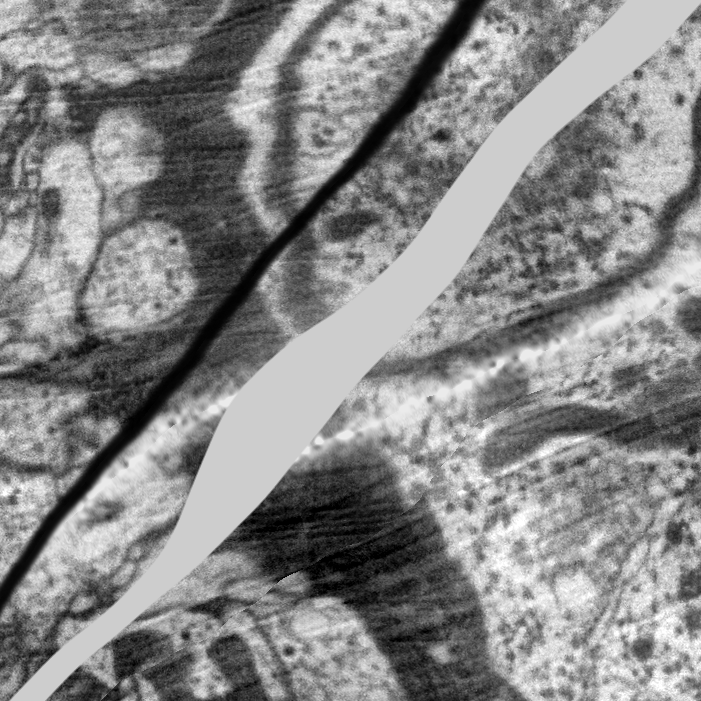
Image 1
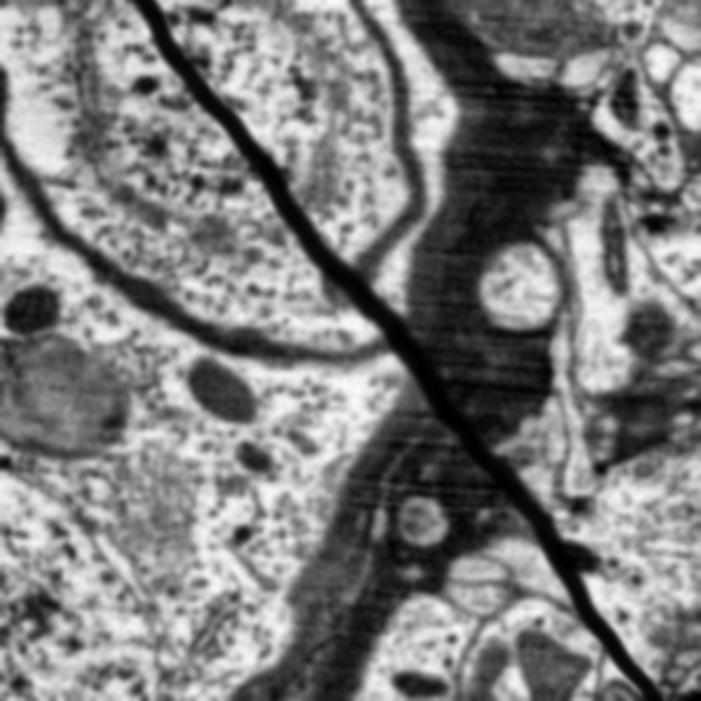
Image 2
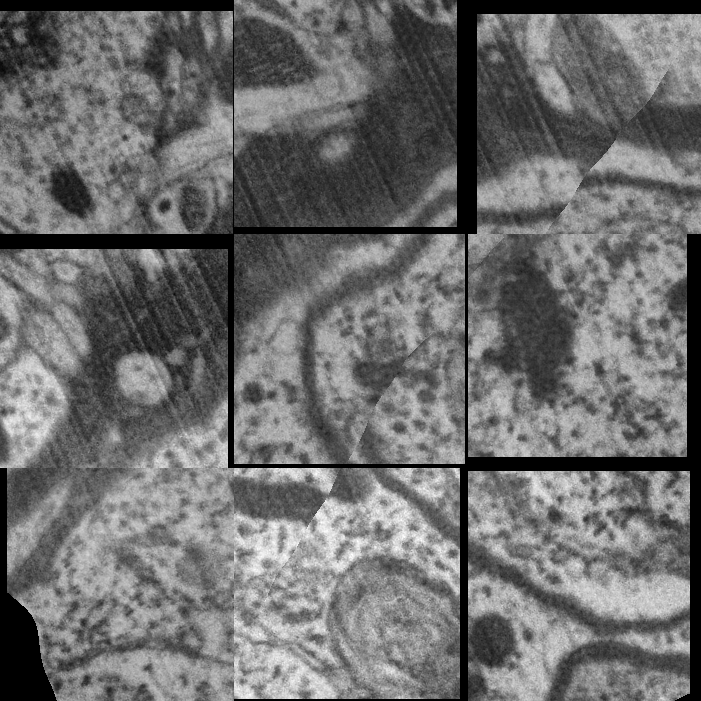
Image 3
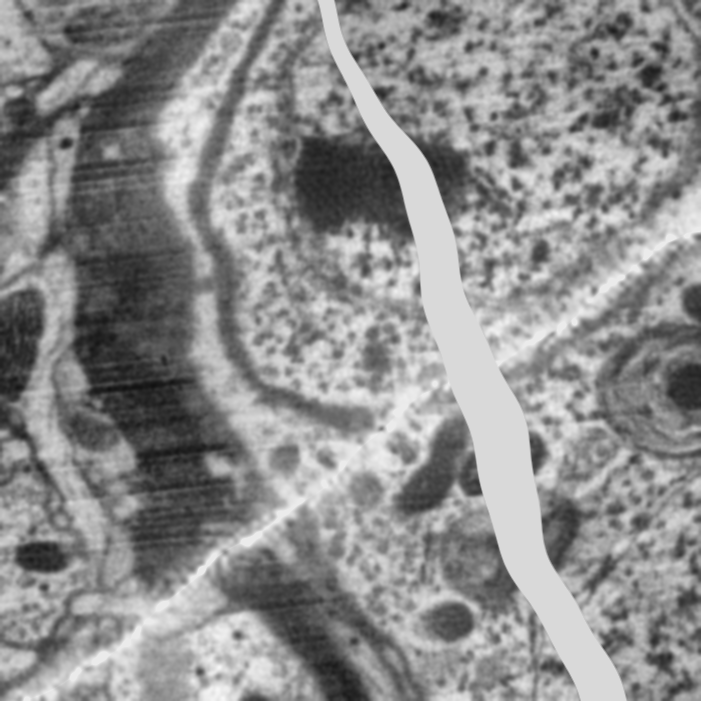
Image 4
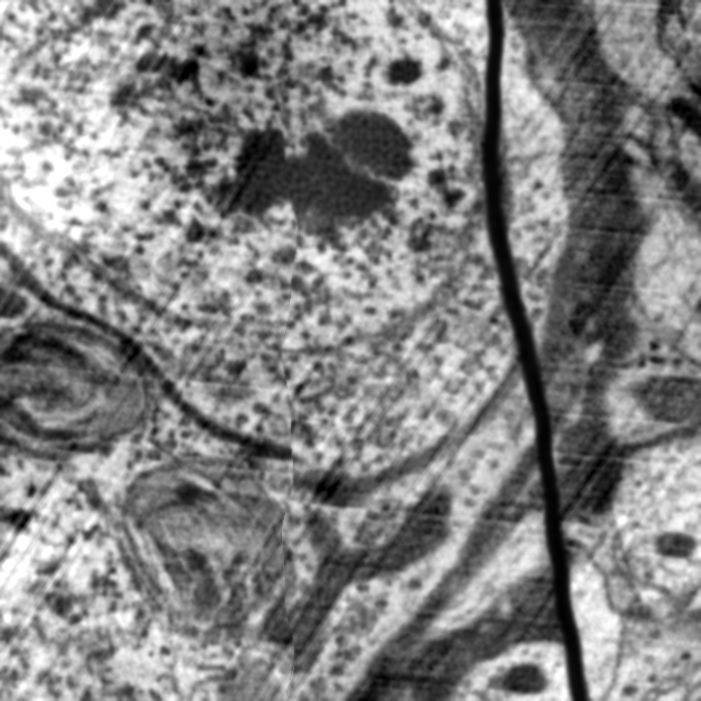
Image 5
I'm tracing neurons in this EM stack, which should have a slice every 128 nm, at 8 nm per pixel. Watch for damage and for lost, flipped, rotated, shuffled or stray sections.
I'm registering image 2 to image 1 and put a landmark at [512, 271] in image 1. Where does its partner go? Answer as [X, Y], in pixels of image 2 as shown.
[202, 234]

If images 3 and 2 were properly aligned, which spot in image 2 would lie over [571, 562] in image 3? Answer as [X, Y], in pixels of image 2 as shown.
[77, 207]

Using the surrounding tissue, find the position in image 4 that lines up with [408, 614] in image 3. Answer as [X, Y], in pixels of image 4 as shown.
[667, 376]

